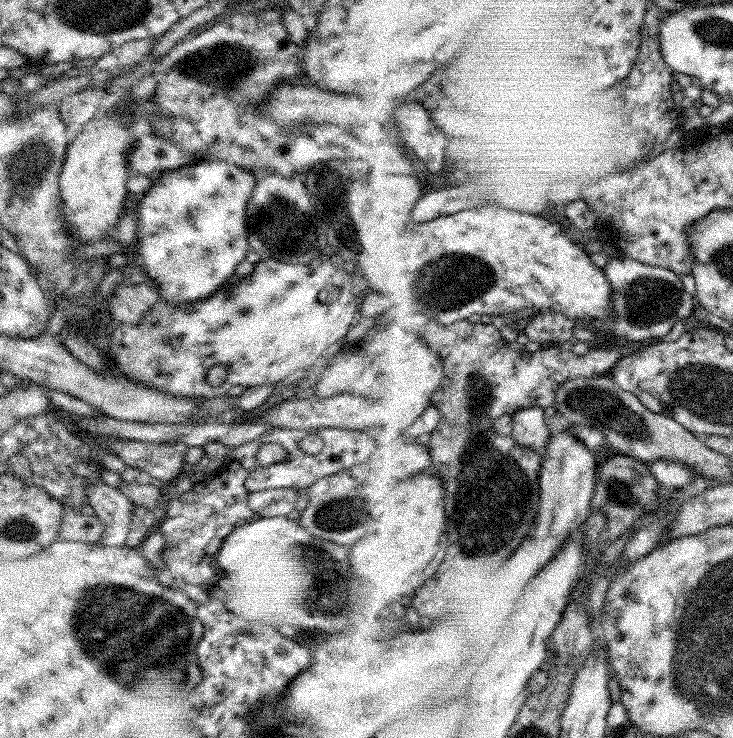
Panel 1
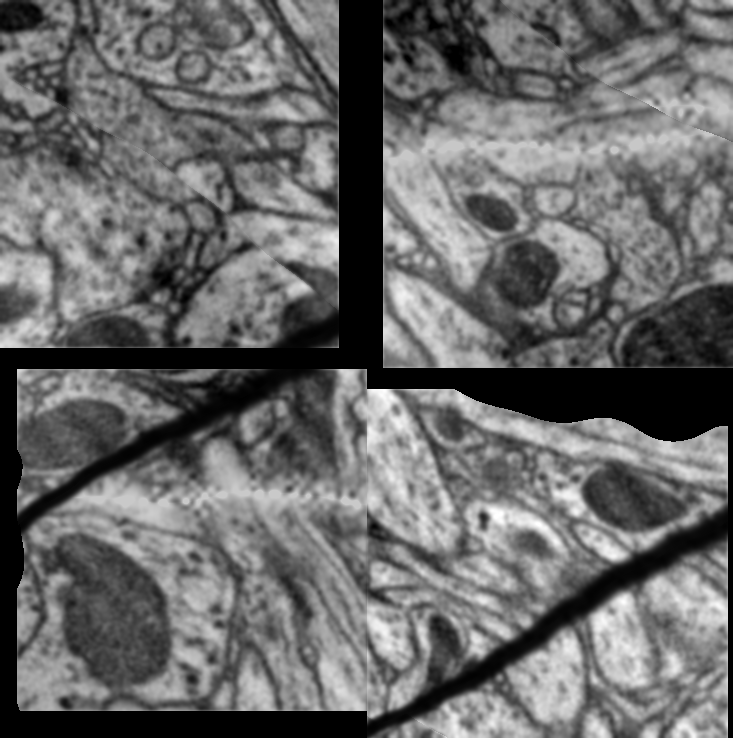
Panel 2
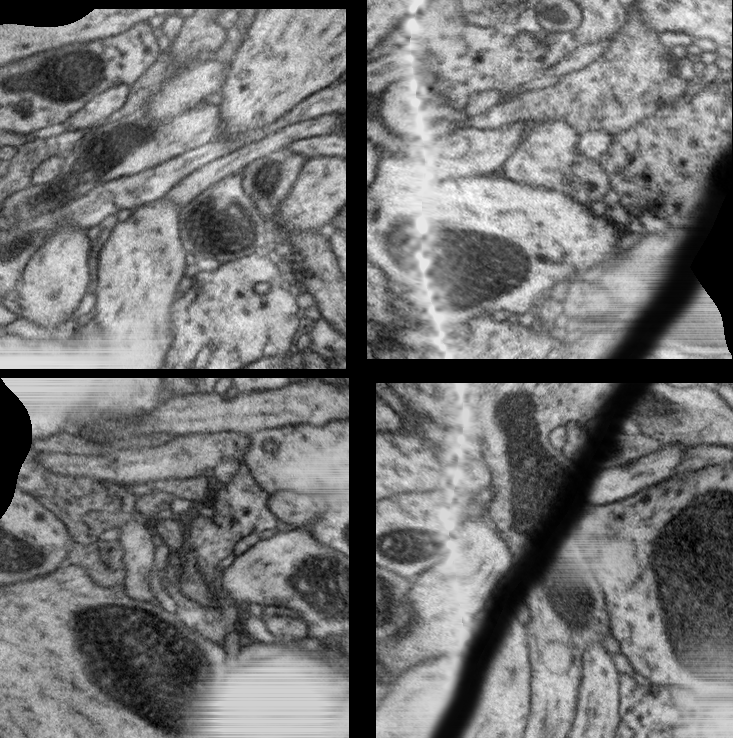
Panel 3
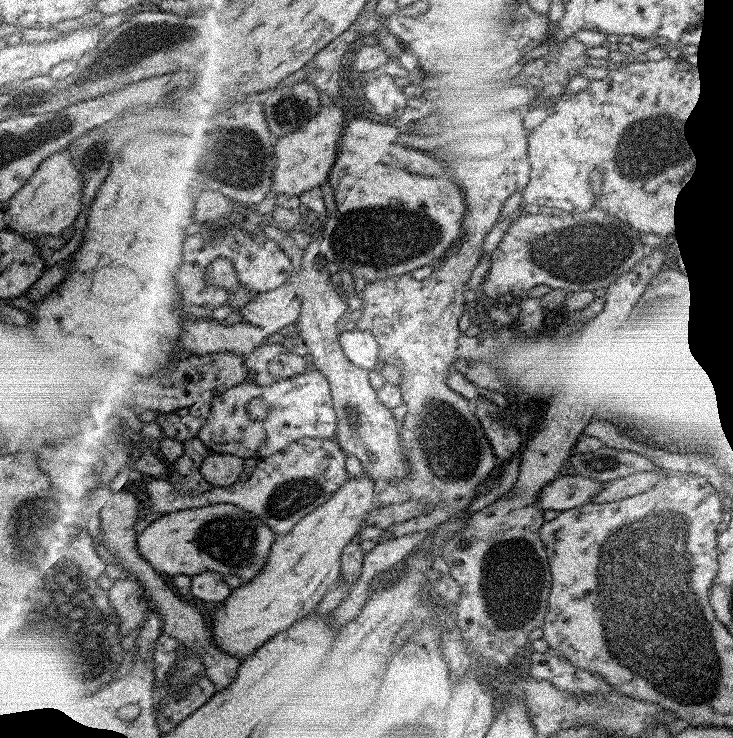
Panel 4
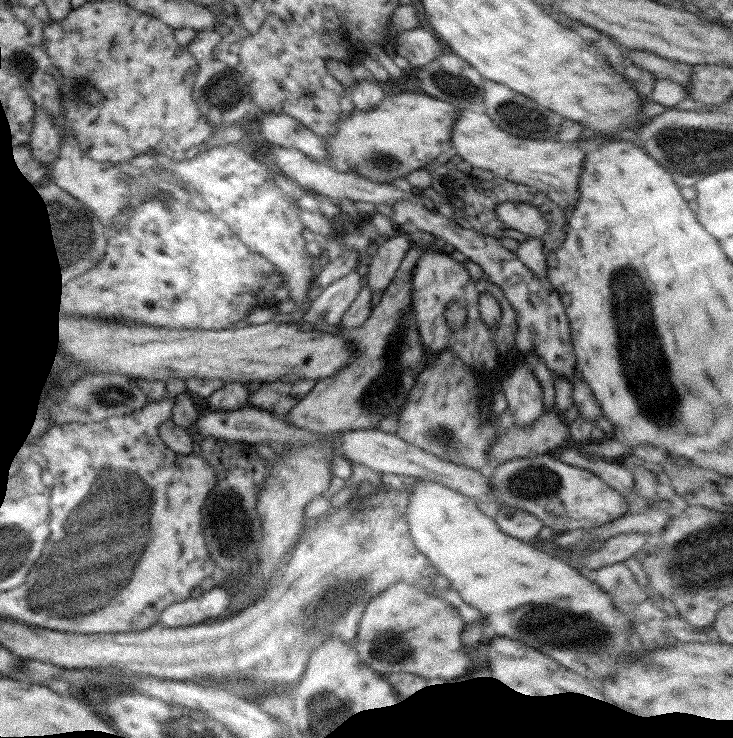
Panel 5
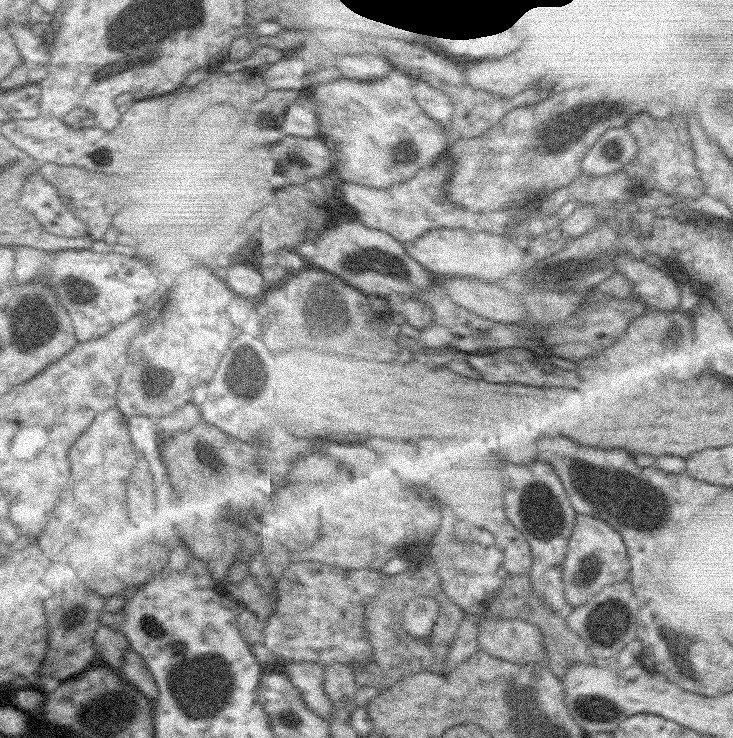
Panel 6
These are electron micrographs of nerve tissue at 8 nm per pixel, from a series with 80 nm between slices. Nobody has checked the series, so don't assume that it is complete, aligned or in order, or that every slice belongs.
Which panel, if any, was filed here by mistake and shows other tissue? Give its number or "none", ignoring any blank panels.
6

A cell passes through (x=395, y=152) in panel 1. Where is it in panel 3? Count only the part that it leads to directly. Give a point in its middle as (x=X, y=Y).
(x=194, y=184)

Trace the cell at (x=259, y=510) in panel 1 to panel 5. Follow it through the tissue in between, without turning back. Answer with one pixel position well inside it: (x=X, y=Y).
(x=523, y=398)

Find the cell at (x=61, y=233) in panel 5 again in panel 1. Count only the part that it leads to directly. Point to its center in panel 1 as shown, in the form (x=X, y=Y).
(x=698, y=383)

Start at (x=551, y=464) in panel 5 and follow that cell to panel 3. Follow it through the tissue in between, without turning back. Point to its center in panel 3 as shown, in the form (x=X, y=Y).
(x=295, y=571)

